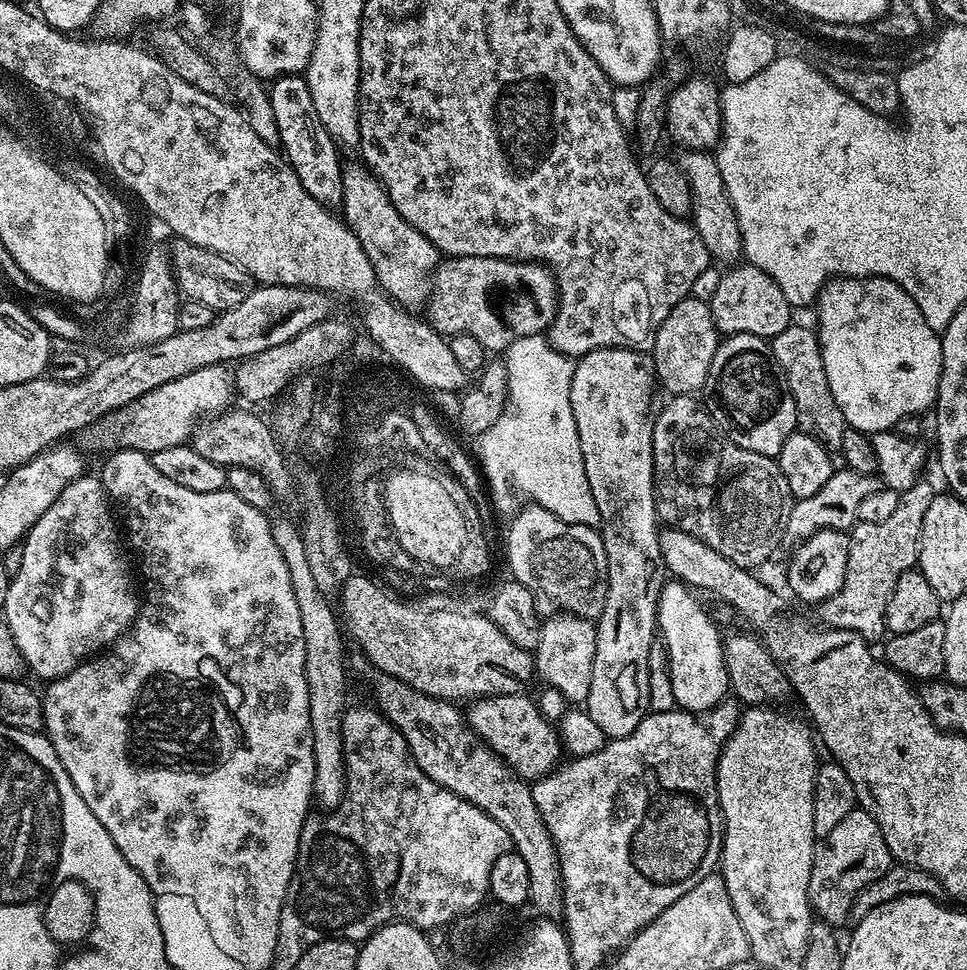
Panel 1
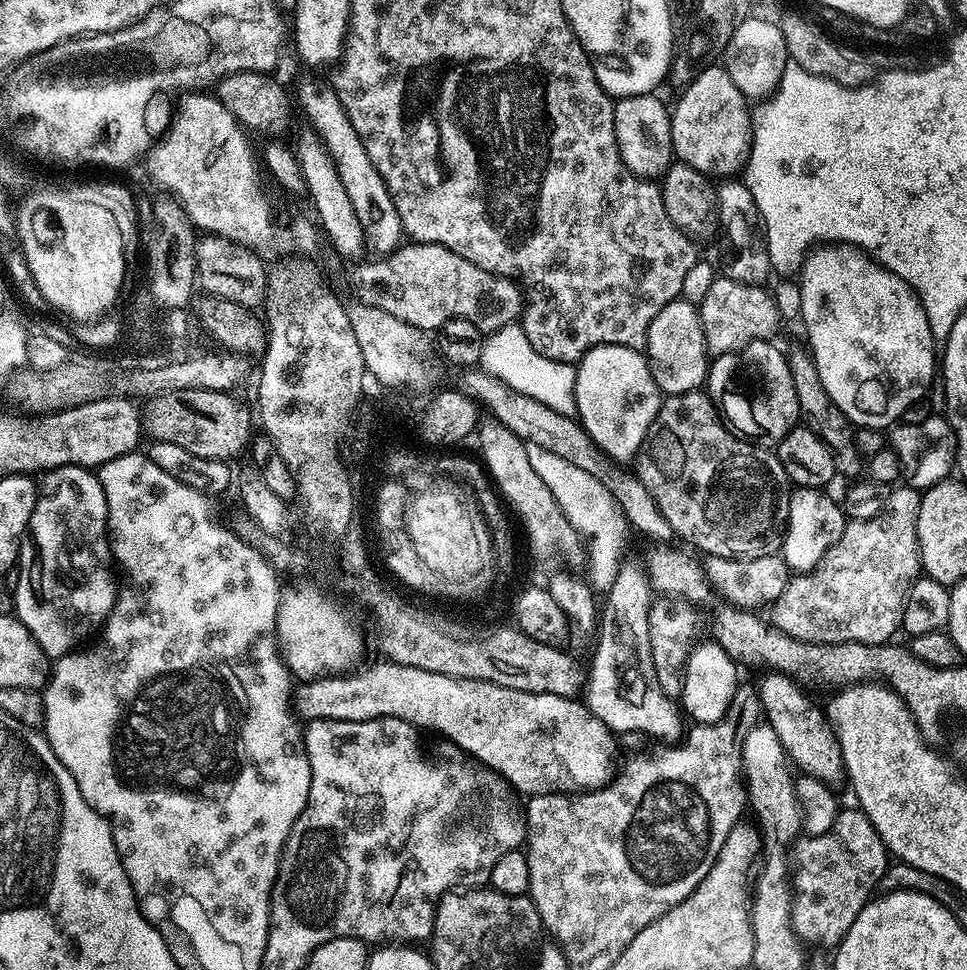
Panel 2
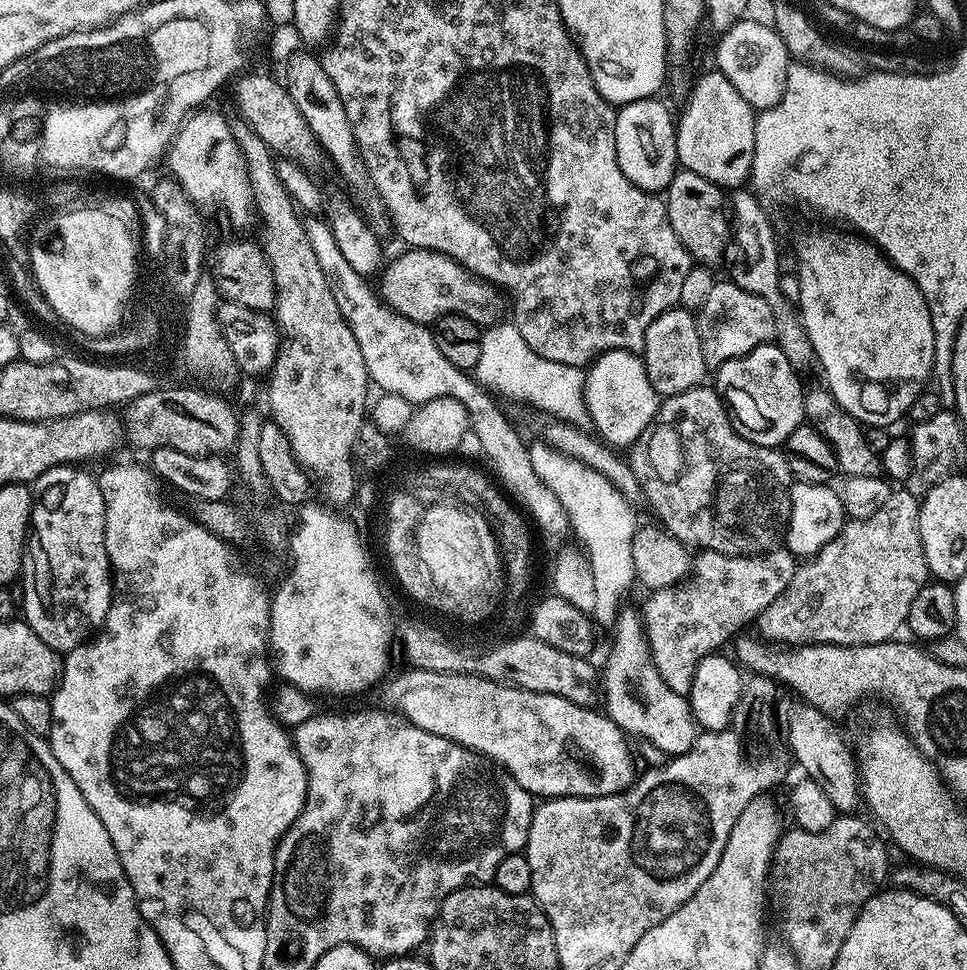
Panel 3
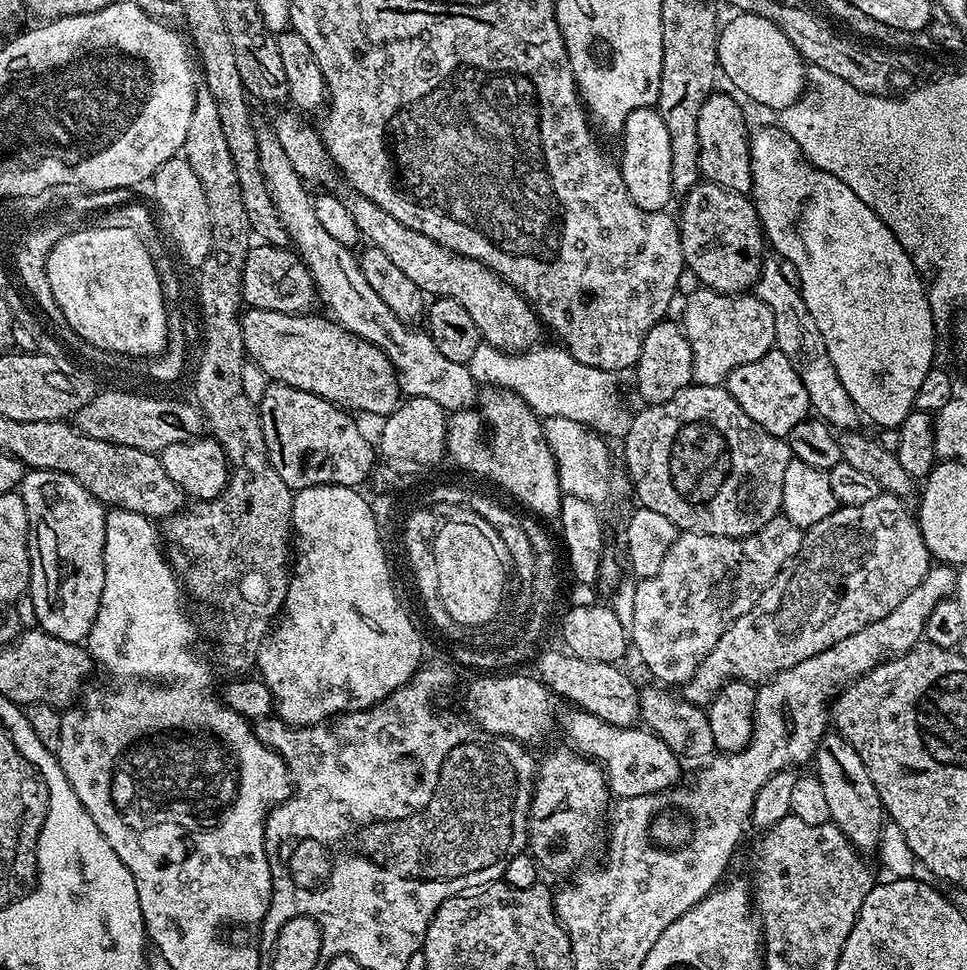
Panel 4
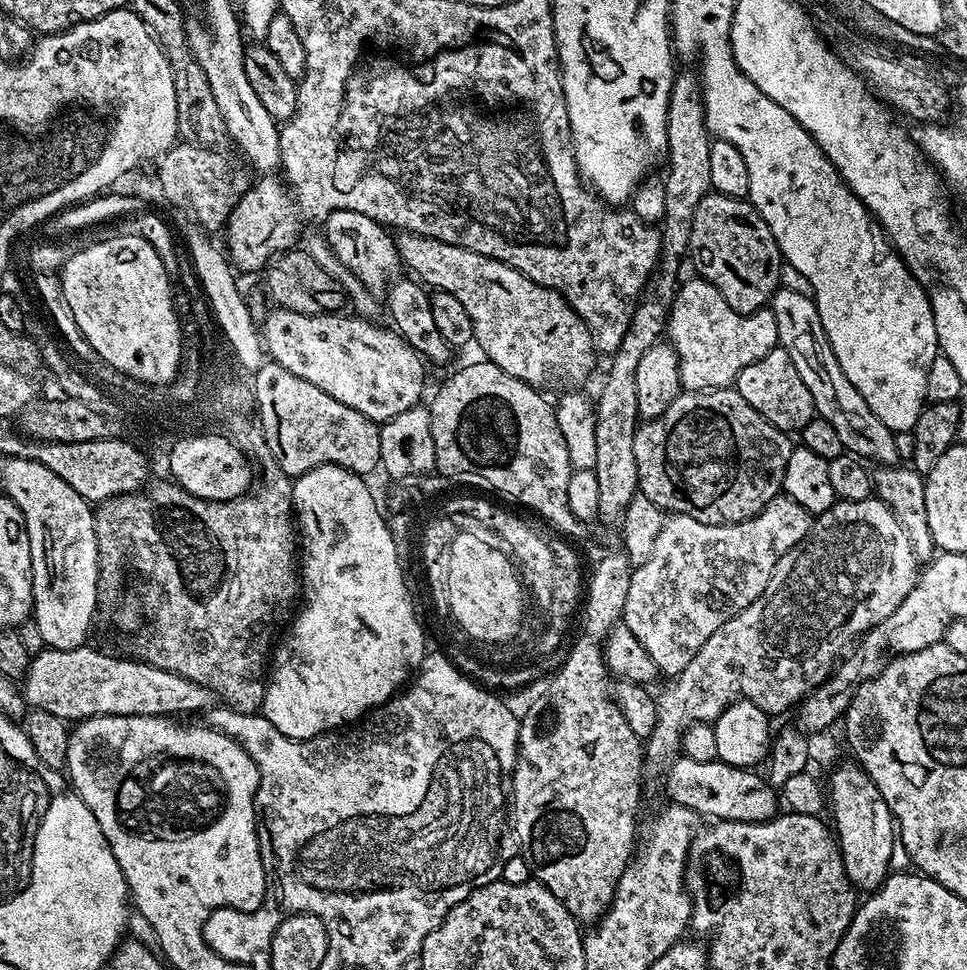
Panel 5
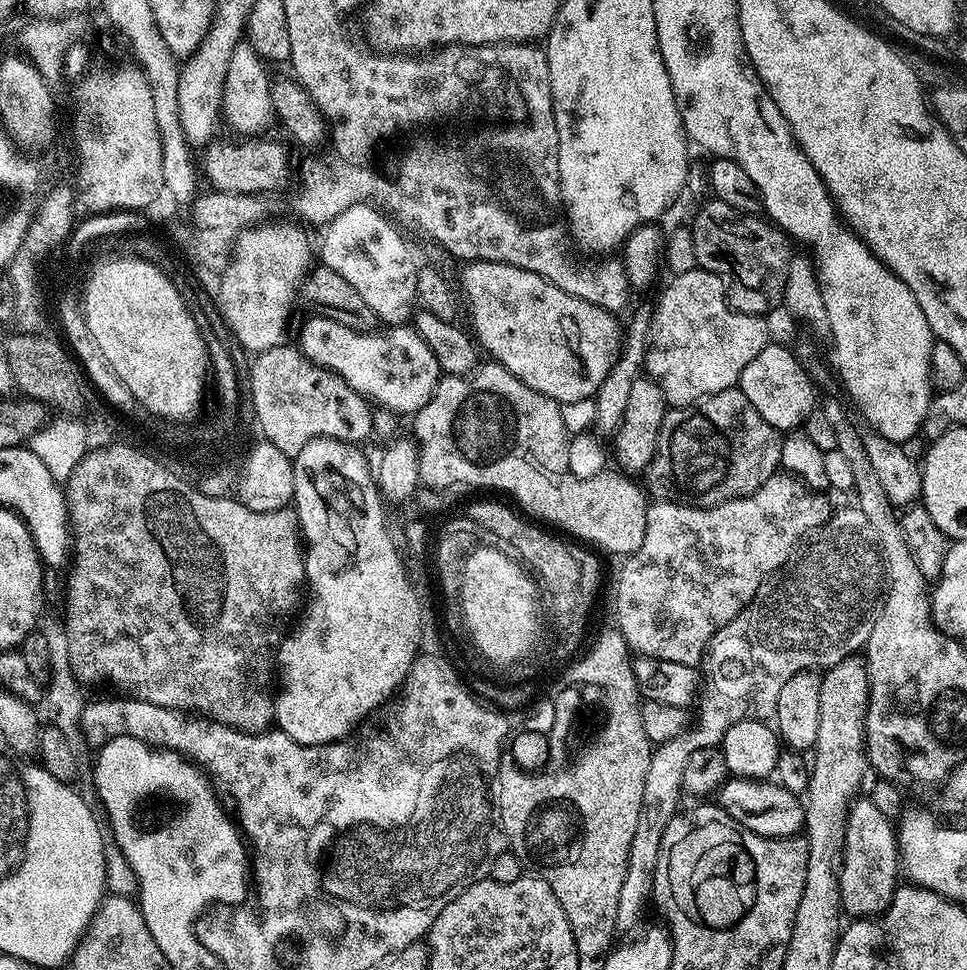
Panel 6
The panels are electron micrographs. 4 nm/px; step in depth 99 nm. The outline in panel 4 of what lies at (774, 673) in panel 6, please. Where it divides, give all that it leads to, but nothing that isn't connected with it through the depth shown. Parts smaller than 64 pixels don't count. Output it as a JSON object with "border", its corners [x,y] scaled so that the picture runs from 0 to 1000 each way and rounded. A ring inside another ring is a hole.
{"border":[[[911,509],[892,522],[869,522],[862,530],[850,534],[838,542],[829,553],[825,571],[820,573],[796,604],[743,658],[743,662],[718,691],[716,697],[705,706],[705,721],[715,726],[735,726],[740,712],[754,701],[789,703],[801,693],[825,687],[834,678],[842,678],[855,668],[860,668],[871,658],[879,658],[891,645],[908,641],[958,596],[962,585],[960,564],[953,555],[951,537],[939,529],[940,521],[928,511]]]}

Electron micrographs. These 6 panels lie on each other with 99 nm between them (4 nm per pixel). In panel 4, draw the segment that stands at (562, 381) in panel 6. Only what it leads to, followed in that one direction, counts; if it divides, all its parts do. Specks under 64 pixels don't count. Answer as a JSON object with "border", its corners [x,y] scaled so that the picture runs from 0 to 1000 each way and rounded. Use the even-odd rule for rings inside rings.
{"border":[[[356,196],[351,203],[354,212],[362,216],[373,244],[384,255],[401,263],[403,270],[407,270],[407,274],[412,274],[420,287],[432,291],[434,298],[444,306],[467,305],[478,311],[482,320],[486,320],[486,328],[490,328],[499,354],[531,364],[545,363],[559,354],[560,331],[554,319],[535,297],[524,293],[511,278],[504,276],[496,268],[466,260],[461,254],[449,249],[449,245],[432,237],[424,237],[424,233],[416,233],[407,221],[399,221],[395,212],[383,208],[383,204],[374,200]]]}

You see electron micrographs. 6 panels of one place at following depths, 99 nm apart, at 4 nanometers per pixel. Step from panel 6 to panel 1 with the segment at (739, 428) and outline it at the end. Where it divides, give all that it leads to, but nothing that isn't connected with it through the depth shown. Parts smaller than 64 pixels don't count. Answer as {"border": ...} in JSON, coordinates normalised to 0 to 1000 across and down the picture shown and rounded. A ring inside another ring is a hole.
{"border":[[[699,406],[687,422],[679,424],[674,439],[674,496],[678,502],[680,528],[696,544],[720,553],[730,563],[743,567],[747,575],[777,587],[802,565],[812,552],[821,513],[806,477],[799,471],[780,468],[754,454],[737,426],[716,406]]]}

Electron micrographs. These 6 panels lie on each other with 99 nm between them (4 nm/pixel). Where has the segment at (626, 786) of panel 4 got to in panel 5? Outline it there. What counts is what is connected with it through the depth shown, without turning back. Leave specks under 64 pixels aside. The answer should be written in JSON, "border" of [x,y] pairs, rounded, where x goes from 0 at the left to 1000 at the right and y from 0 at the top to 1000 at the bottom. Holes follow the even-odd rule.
{"border":[[[706,777],[700,778],[697,787],[690,793],[691,801],[687,804],[687,812],[691,815],[690,824],[696,829],[704,829],[720,837],[721,842],[736,841],[737,846],[766,845],[767,847],[788,847],[797,845],[804,840],[802,825],[805,829],[805,816],[794,807],[785,795],[777,792],[760,792],[751,786],[739,782],[734,786],[718,786]]]}

